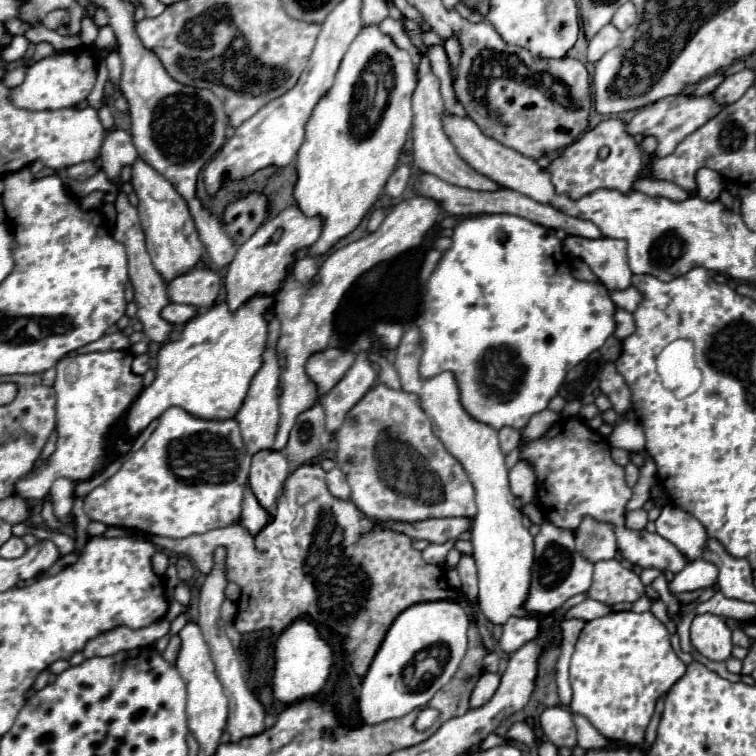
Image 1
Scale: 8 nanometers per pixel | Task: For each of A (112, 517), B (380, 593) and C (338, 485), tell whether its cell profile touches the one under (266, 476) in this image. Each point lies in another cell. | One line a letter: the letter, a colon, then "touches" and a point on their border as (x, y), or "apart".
A: touches (248, 471)
B: touches (280, 492)
C: apart

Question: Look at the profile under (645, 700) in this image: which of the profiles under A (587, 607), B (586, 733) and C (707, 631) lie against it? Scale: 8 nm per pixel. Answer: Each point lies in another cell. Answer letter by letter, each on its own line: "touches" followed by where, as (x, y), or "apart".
A: touches (600, 617)
B: touches (592, 725)
C: apart

